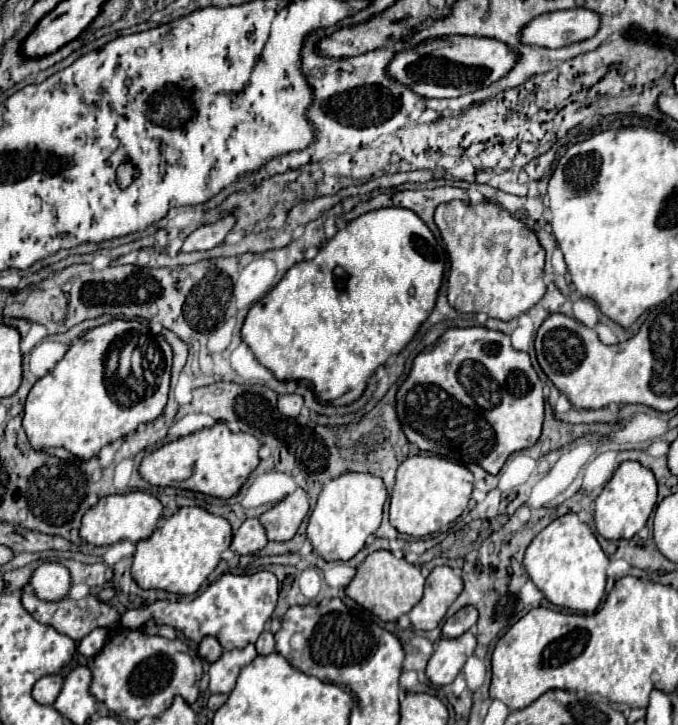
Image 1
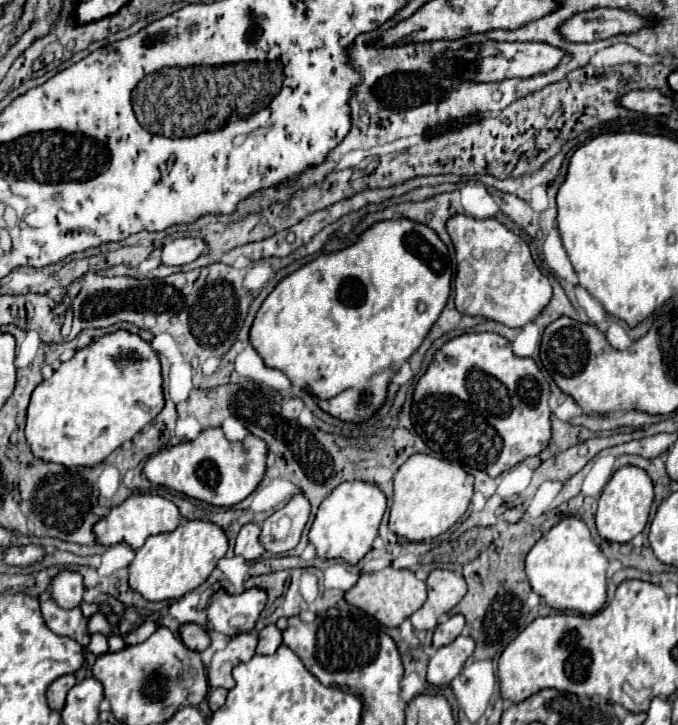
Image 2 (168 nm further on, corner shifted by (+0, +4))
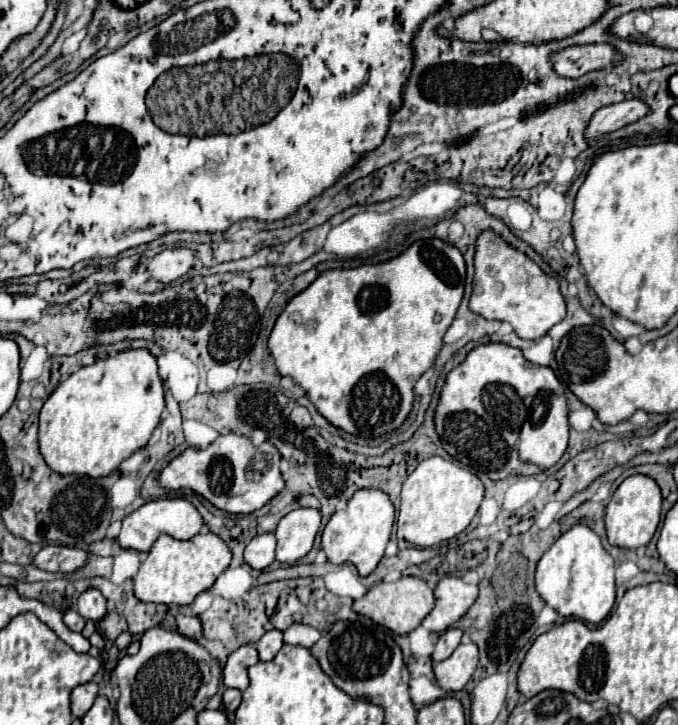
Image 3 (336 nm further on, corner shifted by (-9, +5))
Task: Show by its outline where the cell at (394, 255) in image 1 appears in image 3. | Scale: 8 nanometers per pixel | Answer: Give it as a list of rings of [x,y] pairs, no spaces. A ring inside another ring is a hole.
[[[428,238],[428,240],[416,240],[414,244],[410,244],[400,256],[390,258],[382,264],[362,264],[358,268],[336,268],[336,270],[324,270],[308,288],[304,288],[300,294],[296,294],[286,308],[280,312],[280,316],[276,318],[276,324],[270,332],[268,338],[268,350],[276,360],[276,368],[282,376],[290,374],[294,378],[294,382],[298,386],[304,388],[304,392],[308,394],[308,398],[314,402],[314,406],[318,408],[318,412],[330,420],[334,426],[342,428],[348,434],[354,436],[380,436],[386,432],[396,430],[404,418],[408,416],[412,402],[414,402],[414,392],[412,386],[414,382],[434,364],[436,354],[442,346],[442,338],[448,330],[448,326],[454,320],[454,314],[460,306],[460,300],[464,296],[464,276],[466,276],[466,266],[464,266],[464,258],[460,254],[460,250],[440,238]]]

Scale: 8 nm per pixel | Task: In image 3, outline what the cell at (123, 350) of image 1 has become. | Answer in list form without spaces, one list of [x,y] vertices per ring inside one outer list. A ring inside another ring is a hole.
[[[128,348],[118,352],[116,356],[100,358],[90,366],[82,366],[78,372],[70,374],[64,382],[58,384],[58,388],[48,396],[40,410],[40,452],[46,464],[58,474],[82,474],[102,478],[114,472],[120,462],[126,460],[134,450],[146,446],[150,434],[160,422],[162,412],[164,390],[156,358],[146,348]]]

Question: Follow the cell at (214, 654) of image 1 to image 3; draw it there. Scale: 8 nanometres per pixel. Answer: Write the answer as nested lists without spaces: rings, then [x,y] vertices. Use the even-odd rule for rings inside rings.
[[[176,616],[176,624],[178,624],[178,632],[192,638],[192,640],[200,640],[202,638],[202,622],[194,616]]]

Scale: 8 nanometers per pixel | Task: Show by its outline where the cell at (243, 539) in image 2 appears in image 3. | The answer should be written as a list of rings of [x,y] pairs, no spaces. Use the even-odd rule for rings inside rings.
[[[272,532],[258,534],[250,540],[250,544],[244,550],[244,560],[254,570],[264,570],[274,562],[274,550],[276,550],[276,538]]]

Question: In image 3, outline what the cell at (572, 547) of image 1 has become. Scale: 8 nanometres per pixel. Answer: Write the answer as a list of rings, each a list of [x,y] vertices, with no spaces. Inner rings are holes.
[[[576,524],[564,532],[540,558],[536,566],[536,590],[564,618],[580,618],[590,624],[602,622],[616,598],[614,560],[604,550],[598,534],[586,524]]]

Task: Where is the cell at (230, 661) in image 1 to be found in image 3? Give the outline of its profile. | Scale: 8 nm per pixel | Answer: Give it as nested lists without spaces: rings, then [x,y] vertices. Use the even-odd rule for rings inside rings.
[[[244,644],[238,650],[234,650],[228,660],[226,666],[222,670],[222,680],[228,688],[236,688],[236,690],[246,690],[248,688],[248,674],[246,670],[256,664],[258,658],[258,650],[256,644]]]

